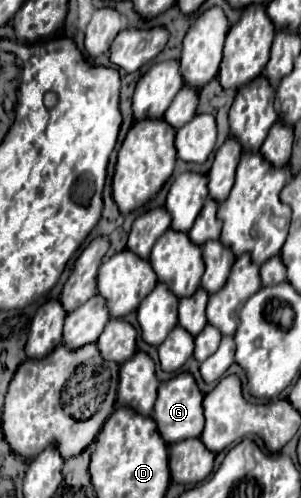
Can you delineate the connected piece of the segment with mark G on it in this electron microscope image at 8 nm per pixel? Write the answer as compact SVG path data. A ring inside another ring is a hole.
M180 372L160 384L152 418L156 420L158 430L166 442L180 442L184 438L198 438L202 434L202 428L204 428L202 398L204 394L196 386L196 380L190 372Z

